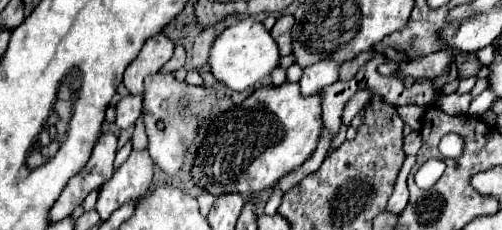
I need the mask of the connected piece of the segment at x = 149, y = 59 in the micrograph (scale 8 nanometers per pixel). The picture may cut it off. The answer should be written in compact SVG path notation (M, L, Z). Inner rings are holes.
M157 34L155 38L147 40L141 54L125 70L123 80L125 88L131 94L143 94L143 78L159 72L169 62L171 56L173 56L173 42L165 34Z

